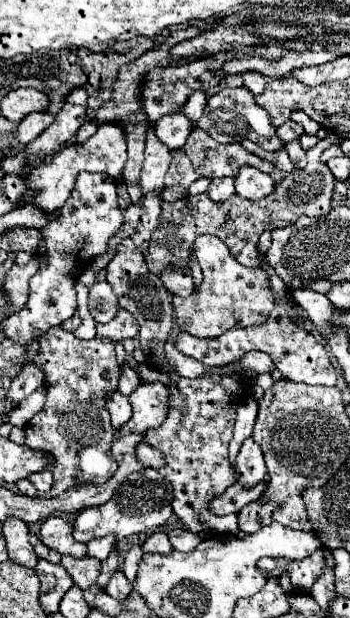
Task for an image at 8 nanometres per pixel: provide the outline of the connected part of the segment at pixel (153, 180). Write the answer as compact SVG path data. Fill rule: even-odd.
M148 119L146 131L146 149L144 149L144 165L142 165L142 189L144 193L162 191L164 189L164 175L170 165L170 149L154 135L154 121Z

